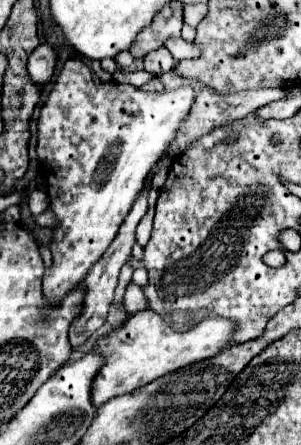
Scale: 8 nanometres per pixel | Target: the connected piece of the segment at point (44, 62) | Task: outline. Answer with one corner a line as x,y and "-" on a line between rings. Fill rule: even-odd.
50,45
36,47
36,51
32,51
32,55
28,59
28,75
30,75
32,83
36,83
36,85
48,83
48,79
54,73
54,65
56,65
54,49

